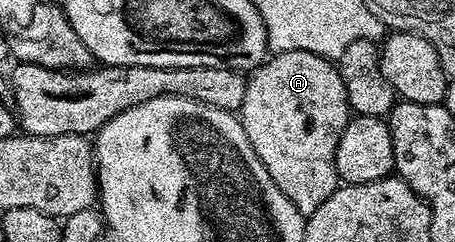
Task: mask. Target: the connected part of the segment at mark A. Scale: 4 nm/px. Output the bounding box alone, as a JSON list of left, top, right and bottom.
[237,52,353,215]

